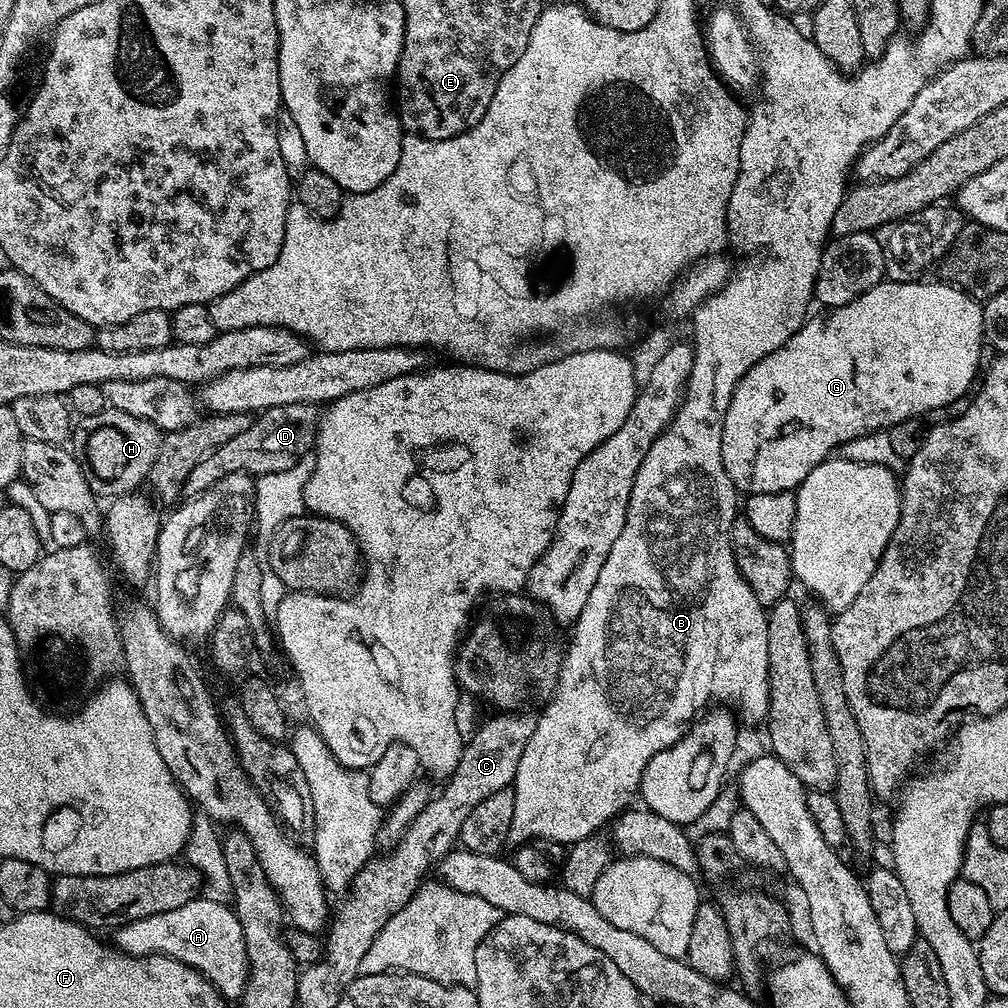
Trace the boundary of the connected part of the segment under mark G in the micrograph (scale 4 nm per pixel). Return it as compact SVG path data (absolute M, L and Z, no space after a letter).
M881 282L875 284L870 290L866 290L866 294L854 298L854 302L850 302L846 306L827 309L827 311L823 313L825 316L814 317L815 315L813 315L811 318L805 319L804 325L802 325L802 327L800 327L800 329L798 329L798 331L795 332L782 347L778 350L774 350L772 354L766 354L766 358L762 358L757 364L750 366L750 370L746 370L746 374L738 382L738 386L730 398L730 406L726 410L726 422L722 426L722 462L724 463L726 474L731 478L733 486L736 487L737 493L770 494L771 492L791 492L800 487L800 483L804 481L806 474L810 474L810 470L814 470L814 466L818 466L822 461L829 459L829 457L833 455L834 450L839 449L841 444L850 442L850 438L862 438L871 432L890 429L906 418L910 418L911 416L923 417L925 412L929 412L935 408L946 408L950 402L954 402L958 398L969 395L970 389L977 383L978 373L981 371L980 344L982 348L982 345L985 343L984 309L975 299L973 299L973 297L969 296L967 292L962 291L960 288L953 288L951 284L945 284L943 282L937 282L937 284L924 283L925 282L917 282L915 284L894 284L891 282Z

